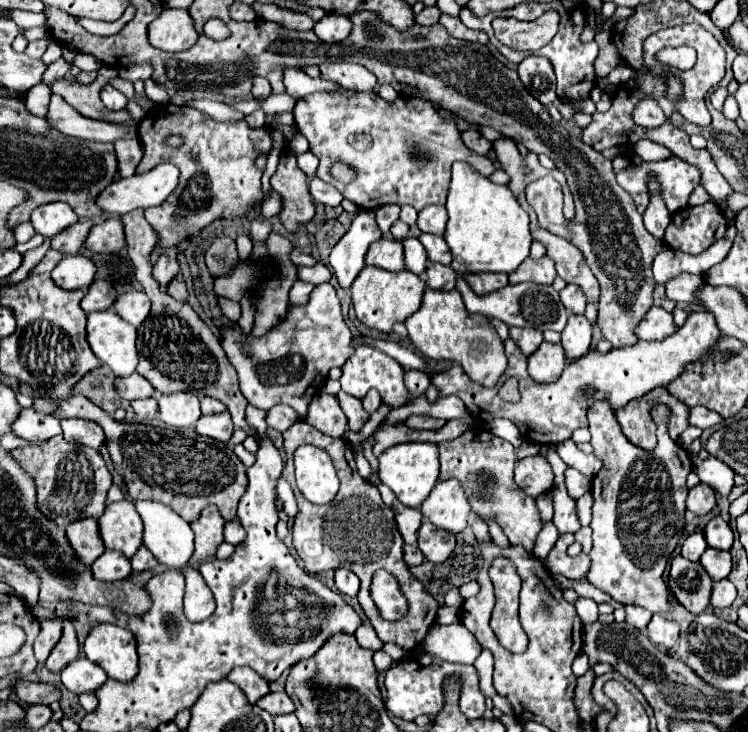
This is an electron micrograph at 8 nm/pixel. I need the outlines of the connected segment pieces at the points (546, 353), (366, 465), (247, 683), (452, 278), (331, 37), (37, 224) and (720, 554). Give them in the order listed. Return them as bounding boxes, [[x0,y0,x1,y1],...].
[[528,342,566,382],[354,444,372,480],[228,666,270,704],[426,264,456,290],[314,14,352,44],[32,202,76,236],[700,548,732,580]]

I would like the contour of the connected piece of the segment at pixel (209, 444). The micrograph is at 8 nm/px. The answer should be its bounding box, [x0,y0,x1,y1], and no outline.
[54,394,248,522]

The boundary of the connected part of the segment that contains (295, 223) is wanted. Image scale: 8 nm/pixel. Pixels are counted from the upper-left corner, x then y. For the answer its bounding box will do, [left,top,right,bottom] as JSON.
[270,148,314,232]

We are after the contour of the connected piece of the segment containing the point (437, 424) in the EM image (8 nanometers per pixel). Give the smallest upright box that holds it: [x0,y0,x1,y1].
[404,416,444,430]

